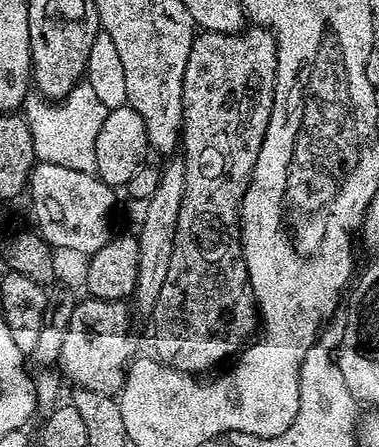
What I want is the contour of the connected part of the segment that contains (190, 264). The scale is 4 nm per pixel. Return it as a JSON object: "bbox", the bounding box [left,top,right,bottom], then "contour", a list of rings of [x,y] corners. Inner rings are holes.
{"bbox":[150,27,276,369],"contour":[[[248,27],[238,33],[200,31],[192,41],[190,59],[186,59],[182,87],[182,156],[186,167],[186,183],[182,205],[178,207],[176,216],[170,271],[166,271],[166,283],[162,283],[162,289],[156,296],[156,305],[150,314],[155,356],[176,369],[208,369],[218,364],[223,357],[231,358],[241,348],[245,340],[243,337],[251,331],[252,324],[255,326],[258,321],[258,310],[250,292],[248,272],[240,256],[237,238],[228,234],[223,217],[231,213],[233,216],[237,212],[252,178],[266,127],[270,123],[276,90],[276,51],[275,36],[267,27]]]}

